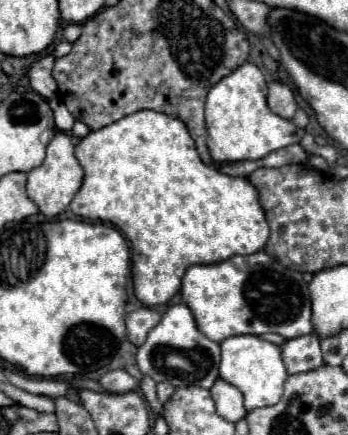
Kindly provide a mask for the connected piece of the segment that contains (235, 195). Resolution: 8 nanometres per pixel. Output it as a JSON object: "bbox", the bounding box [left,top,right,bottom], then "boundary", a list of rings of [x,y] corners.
{"bbox":[71,110,269,306],"boundary":[[[139,110],[135,114],[129,114],[127,118],[121,118],[109,126],[103,126],[99,130],[89,132],[75,148],[75,156],[79,160],[79,164],[83,166],[85,178],[83,178],[83,186],[79,188],[79,192],[75,194],[75,198],[71,200],[71,210],[81,216],[81,218],[89,218],[89,220],[101,220],[101,222],[111,222],[113,226],[119,228],[119,232],[125,236],[131,247],[132,262],[132,279],[135,286],[135,296],[141,304],[145,306],[157,306],[157,304],[167,304],[181,288],[181,278],[185,274],[185,270],[191,264],[215,264],[221,260],[227,260],[235,254],[255,254],[259,250],[263,250],[267,238],[269,238],[269,224],[265,220],[263,208],[257,200],[257,190],[255,186],[247,180],[247,178],[233,178],[227,174],[221,174],[219,170],[215,170],[213,166],[205,166],[195,150],[195,142],[189,136],[185,124],[179,118],[155,112],[155,110]]]}

